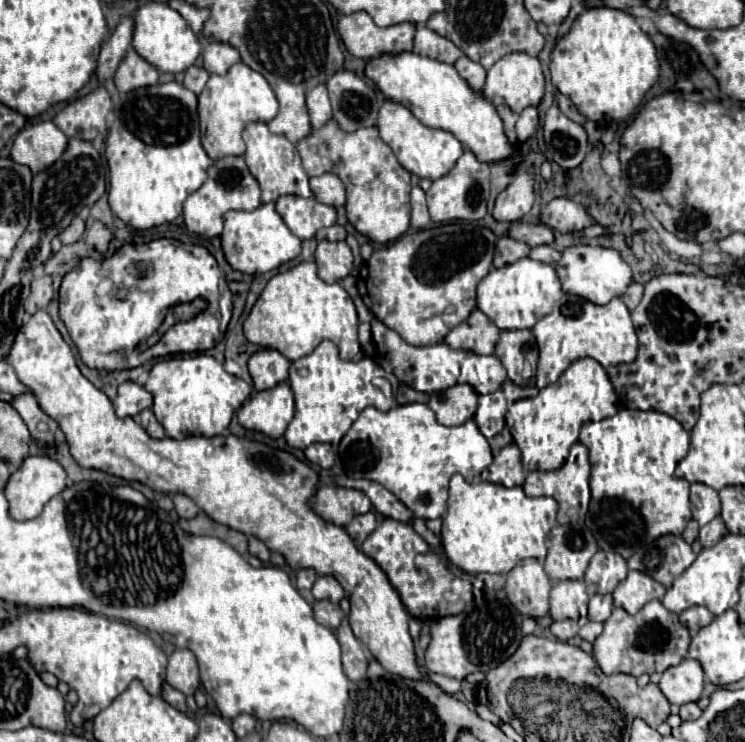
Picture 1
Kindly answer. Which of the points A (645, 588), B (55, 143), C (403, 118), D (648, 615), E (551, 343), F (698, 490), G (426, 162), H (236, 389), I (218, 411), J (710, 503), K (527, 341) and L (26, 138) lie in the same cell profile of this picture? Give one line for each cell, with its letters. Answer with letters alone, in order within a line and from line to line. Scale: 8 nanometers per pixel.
A
B L
C G
D
E
F J
H I
K

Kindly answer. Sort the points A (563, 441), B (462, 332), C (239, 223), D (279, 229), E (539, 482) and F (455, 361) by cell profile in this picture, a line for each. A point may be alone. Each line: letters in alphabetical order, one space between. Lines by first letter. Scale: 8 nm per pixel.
A
B
C D
E
F

